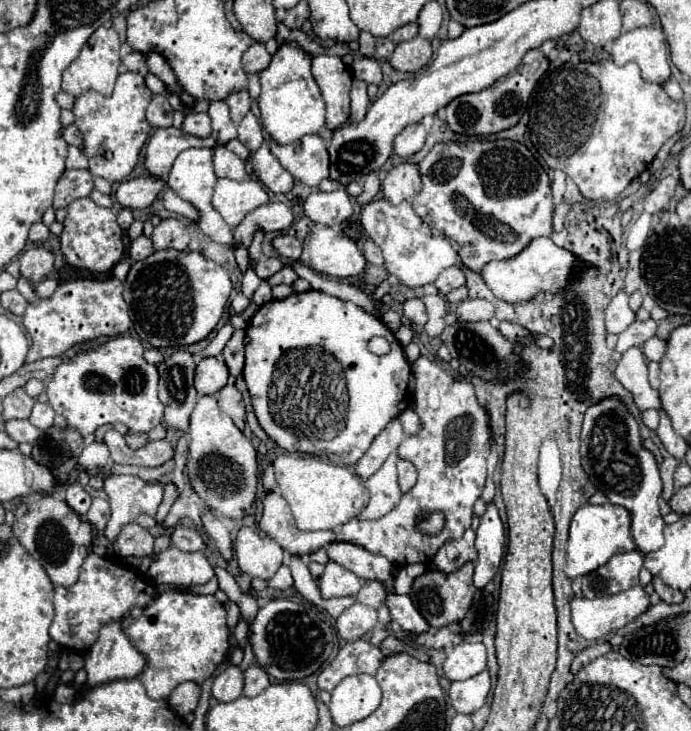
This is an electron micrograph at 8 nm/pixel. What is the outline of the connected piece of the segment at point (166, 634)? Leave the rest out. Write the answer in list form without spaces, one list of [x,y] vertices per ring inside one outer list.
[[[167,590],[151,606],[147,606],[143,614],[131,624],[127,636],[131,644],[145,656],[145,668],[139,674],[139,680],[145,684],[147,694],[155,700],[165,700],[171,694],[171,690],[185,680],[195,680],[201,684],[207,676],[215,672],[217,664],[221,664],[229,652],[229,626],[223,604],[215,596],[179,590]]]

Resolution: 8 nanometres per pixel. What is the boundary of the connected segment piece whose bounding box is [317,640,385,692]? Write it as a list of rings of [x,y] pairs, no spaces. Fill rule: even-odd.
[[[367,640],[347,642],[337,652],[337,656],[320,671],[317,686],[319,690],[331,692],[343,678],[347,678],[351,674],[371,674],[371,676],[375,676],[383,658],[385,658],[383,652],[377,646],[369,644]]]

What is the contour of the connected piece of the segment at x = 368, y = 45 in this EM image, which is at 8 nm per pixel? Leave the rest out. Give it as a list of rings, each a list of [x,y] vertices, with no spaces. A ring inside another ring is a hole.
[[[361,32],[359,36],[359,52],[367,58],[373,58],[375,56],[375,38],[367,32]]]

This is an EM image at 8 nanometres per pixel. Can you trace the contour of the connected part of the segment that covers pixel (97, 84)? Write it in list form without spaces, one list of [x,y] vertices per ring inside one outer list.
[[[101,26],[99,30],[95,30],[91,34],[91,38],[85,42],[81,54],[63,72],[63,90],[67,94],[71,94],[73,98],[79,98],[79,94],[83,94],[87,90],[95,90],[103,96],[111,96],[115,80],[119,76],[119,64],[121,64],[119,48],[121,48],[121,40],[113,28]]]

